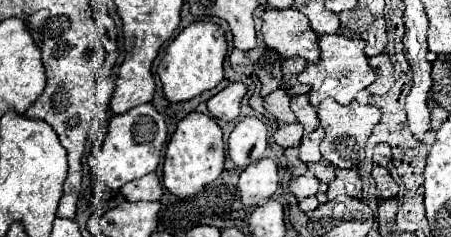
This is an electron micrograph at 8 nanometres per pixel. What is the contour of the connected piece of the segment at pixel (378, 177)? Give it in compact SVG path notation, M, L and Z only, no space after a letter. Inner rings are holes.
M375 165L373 171L371 171L371 177L373 177L375 183L377 183L379 197L383 197L383 199L391 199L391 197L395 197L395 195L399 193L397 183L391 179L391 175L389 175L389 171L387 171L385 167Z

